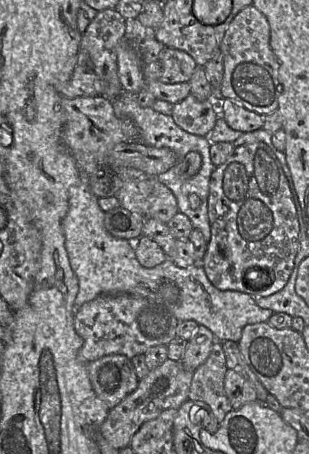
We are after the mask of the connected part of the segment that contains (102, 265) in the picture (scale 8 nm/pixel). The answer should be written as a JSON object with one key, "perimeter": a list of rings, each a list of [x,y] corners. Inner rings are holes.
{"perimeter":[[[80,170],[78,183],[69,188],[69,208],[62,220],[62,229],[65,236],[65,249],[69,263],[78,278],[79,289],[74,302],[74,314],[84,303],[95,299],[102,294],[129,293],[148,299],[151,302],[164,306],[179,321],[194,320],[199,325],[207,327],[213,332],[216,340],[223,342],[232,340],[236,343],[241,338],[243,328],[248,324],[267,322],[274,314],[270,309],[259,307],[253,296],[234,290],[219,290],[207,278],[201,264],[181,268],[173,259],[167,258],[163,263],[146,268],[142,266],[135,254],[134,242],[112,236],[104,226],[105,212],[98,204],[89,187],[88,175]]]}

